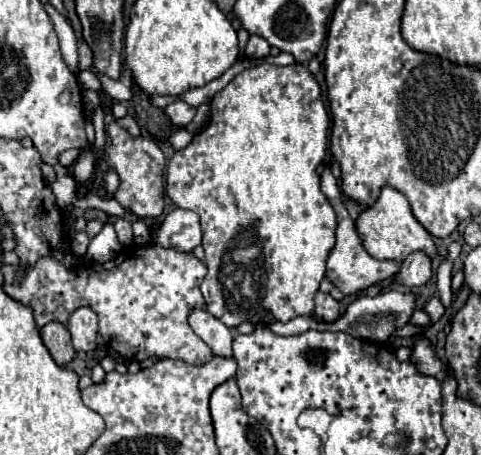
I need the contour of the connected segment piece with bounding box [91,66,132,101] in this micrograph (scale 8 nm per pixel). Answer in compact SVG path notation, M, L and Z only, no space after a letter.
M93 66L91 67L91 71L99 77L104 92L107 93L112 99L129 101L132 98L131 89L124 85L120 80L112 80L109 77L106 77L95 70L95 67Z

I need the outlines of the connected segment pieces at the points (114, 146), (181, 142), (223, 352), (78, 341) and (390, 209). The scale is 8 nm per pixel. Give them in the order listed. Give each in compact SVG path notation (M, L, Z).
M116 122L107 127L109 145L107 145L107 161L109 167L117 169L121 185L113 195L125 209L131 209L137 217L159 217L163 213L163 171L165 171L165 155L157 147L153 139L131 139L125 130Z
M179 129L179 131L175 131L175 133L169 137L169 141L171 141L171 145L173 145L175 151L187 147L187 143L191 143L191 139L193 139L193 135L191 135L189 131L185 131L185 129Z
M195 309L189 315L189 325L211 347L213 355L217 355L217 357L231 357L233 355L233 349L231 349L233 333L219 319L209 315L207 311Z
M79 307L67 323L67 329L71 333L73 339L73 347L77 351L93 351L97 347L95 339L97 339L97 315L93 309L89 307Z
M383 187L375 205L363 209L363 213L357 219L357 229L359 229L359 235L363 237L363 247L375 259L393 259L401 263L413 251L423 251L431 259L437 255L433 237L413 217L407 199L397 189L391 189L391 187Z

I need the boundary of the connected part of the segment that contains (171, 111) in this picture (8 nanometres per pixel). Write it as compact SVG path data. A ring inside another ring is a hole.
M177 99L177 101L169 103L163 111L165 111L165 115L171 119L173 125L177 125L177 127L185 127L185 125L189 125L189 123L193 121L197 109L191 107L191 105L187 105L185 101Z

